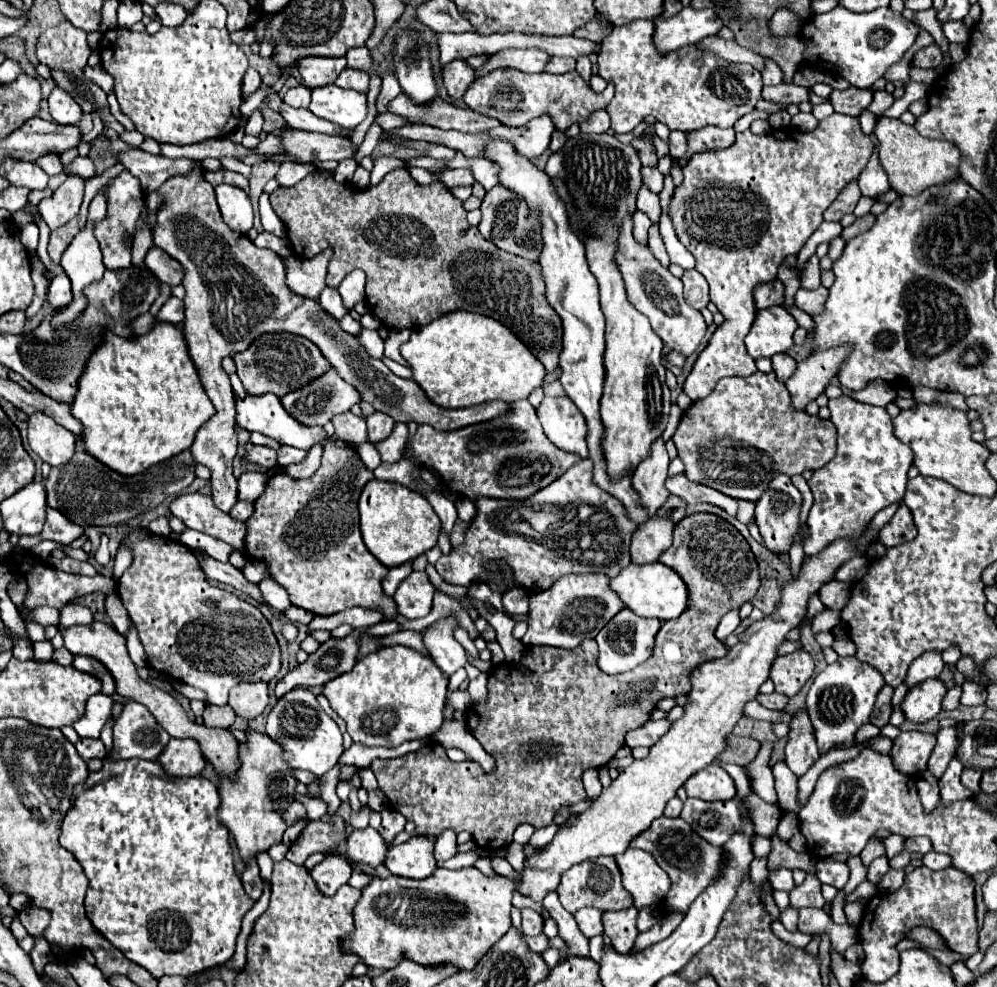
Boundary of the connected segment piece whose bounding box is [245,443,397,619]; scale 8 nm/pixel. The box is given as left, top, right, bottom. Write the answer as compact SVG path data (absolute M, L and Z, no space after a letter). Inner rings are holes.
M335 443L325 445L323 463L319 471L309 479L293 479L279 471L269 477L265 493L255 501L255 513L247 519L245 535L245 555L247 561L263 561L267 565L269 577L283 585L289 593L293 605L307 609L315 615L333 615L349 607L379 607L385 619L393 619L397 613L395 603L381 589L381 579L387 575L387 567L379 563L365 547L359 531L359 497L373 473L361 463L351 447L341 447Z

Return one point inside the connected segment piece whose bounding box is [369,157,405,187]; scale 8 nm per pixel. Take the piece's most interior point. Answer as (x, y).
(382, 166)

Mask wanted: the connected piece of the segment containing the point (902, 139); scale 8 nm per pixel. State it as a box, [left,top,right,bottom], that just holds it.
[873,117,959,195]

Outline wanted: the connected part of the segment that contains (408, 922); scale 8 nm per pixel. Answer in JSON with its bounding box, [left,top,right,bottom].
[343,867,515,971]

